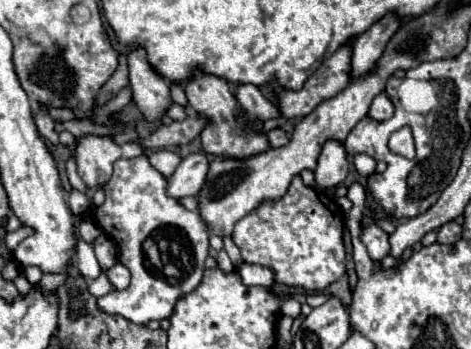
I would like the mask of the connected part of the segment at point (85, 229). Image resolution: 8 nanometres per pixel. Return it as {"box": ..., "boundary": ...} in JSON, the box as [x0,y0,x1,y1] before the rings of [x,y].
{"box":[80,220,102,244],"boundary":[[[82,220],[82,222],[80,222],[80,236],[82,236],[82,240],[84,240],[84,242],[92,244],[100,234],[102,234],[100,226],[98,226],[98,224],[94,224],[92,220]]]}

